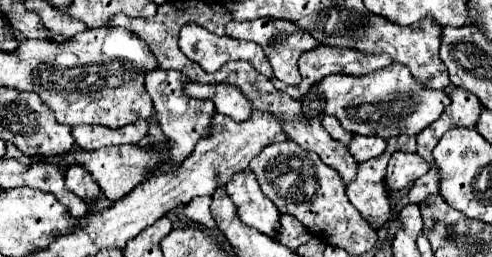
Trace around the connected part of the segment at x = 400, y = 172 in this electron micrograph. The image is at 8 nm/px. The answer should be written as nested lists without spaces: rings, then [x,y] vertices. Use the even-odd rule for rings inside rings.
[[[394,153],[388,161],[388,173],[386,173],[386,187],[390,191],[398,191],[414,183],[418,177],[428,173],[430,165],[420,159],[418,153]]]

